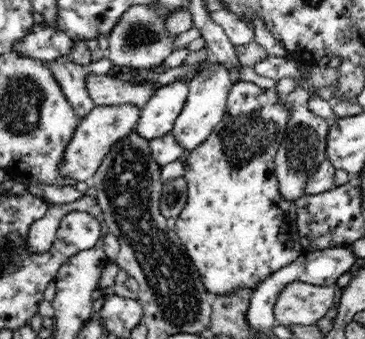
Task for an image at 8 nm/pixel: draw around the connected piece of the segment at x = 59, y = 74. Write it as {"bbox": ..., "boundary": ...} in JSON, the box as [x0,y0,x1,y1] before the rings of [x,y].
{"bbox":[46,55,117,118],"boundary":[[[62,55],[47,61],[46,65],[53,72],[74,112],[80,118],[86,116],[95,107],[86,88],[86,78],[90,74],[108,75],[117,71],[115,64],[105,57],[93,63],[76,64],[69,55]]]}

